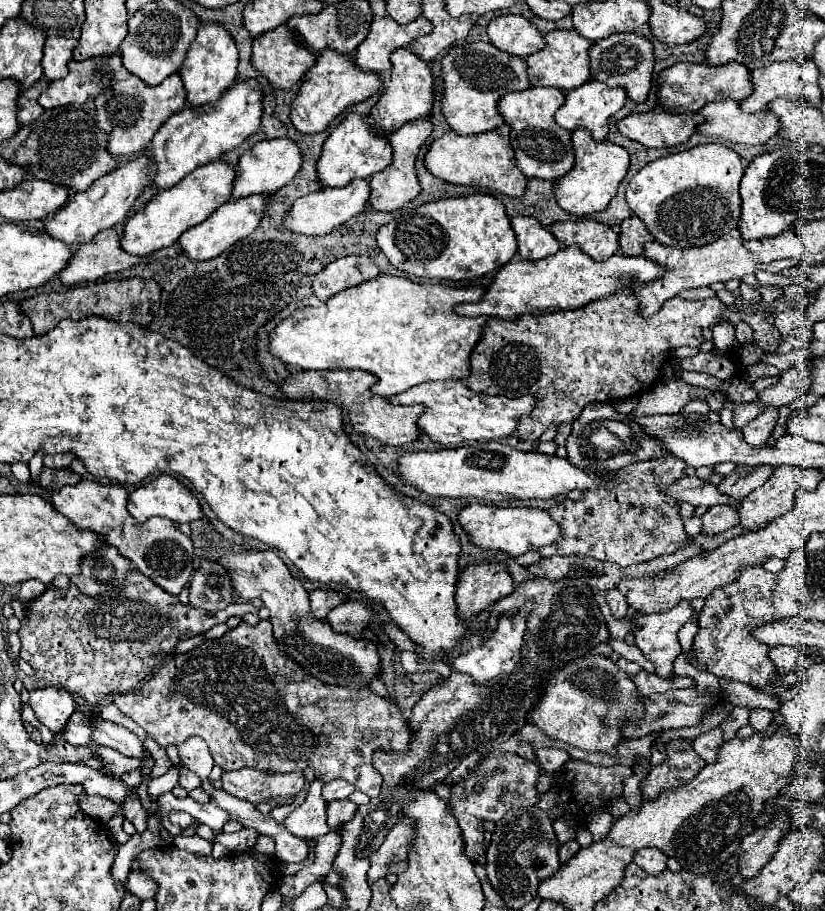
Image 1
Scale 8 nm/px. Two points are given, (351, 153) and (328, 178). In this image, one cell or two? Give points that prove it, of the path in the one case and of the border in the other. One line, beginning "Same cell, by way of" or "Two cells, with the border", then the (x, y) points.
Same cell, by way of (328, 175)

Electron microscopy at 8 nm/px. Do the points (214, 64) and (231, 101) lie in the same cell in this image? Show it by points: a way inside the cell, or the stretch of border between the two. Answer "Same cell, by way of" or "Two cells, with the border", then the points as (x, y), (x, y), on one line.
Two cells, with the border (187, 106), (188, 108), (194, 109), (201, 108), (206, 104), (216, 103), (230, 89), (230, 86), (233, 86), (237, 81)

